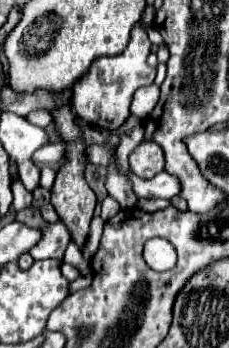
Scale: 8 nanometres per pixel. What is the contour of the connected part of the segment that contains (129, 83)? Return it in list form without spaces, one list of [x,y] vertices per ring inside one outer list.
[[[138,22],[138,26],[132,28],[130,42],[124,48],[124,52],[120,52],[116,56],[96,58],[96,62],[92,62],[92,66],[88,68],[84,78],[76,80],[76,86],[74,86],[76,114],[80,118],[84,118],[86,122],[90,122],[92,126],[116,132],[130,116],[130,102],[132,102],[134,92],[140,86],[148,86],[154,82],[156,68],[148,66],[148,62],[146,62],[148,54],[150,54],[150,40],[146,36],[142,22]]]

